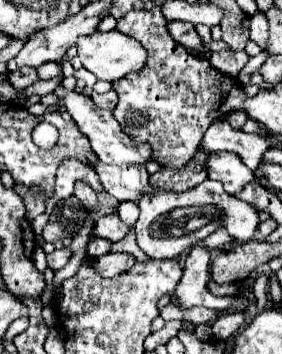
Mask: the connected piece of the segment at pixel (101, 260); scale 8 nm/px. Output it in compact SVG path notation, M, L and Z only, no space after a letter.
M109 252L105 256L99 256L95 260L95 266L99 270L99 274L103 274L105 278L113 278L119 276L121 272L129 270L135 264L135 256L129 252Z

